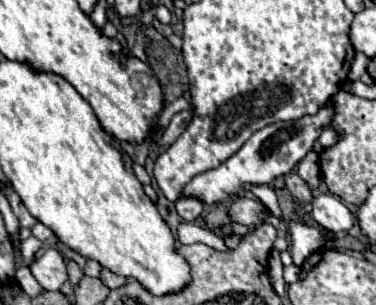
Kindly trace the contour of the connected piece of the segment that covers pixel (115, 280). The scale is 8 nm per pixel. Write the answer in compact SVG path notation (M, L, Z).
M103 269L101 271L101 281L109 287L109 289L115 289L115 287L121 287L123 283L127 283L127 277L121 277L109 269Z

